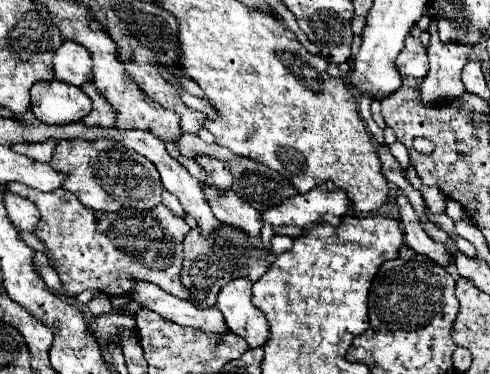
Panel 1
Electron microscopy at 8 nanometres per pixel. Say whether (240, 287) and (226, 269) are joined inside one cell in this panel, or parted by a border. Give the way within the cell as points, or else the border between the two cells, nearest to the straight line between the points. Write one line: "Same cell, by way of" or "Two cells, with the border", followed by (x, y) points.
Two cells, with the border (216, 306), (218, 293), (228, 281), (234, 280), (236, 277), (247, 276), (254, 283)

